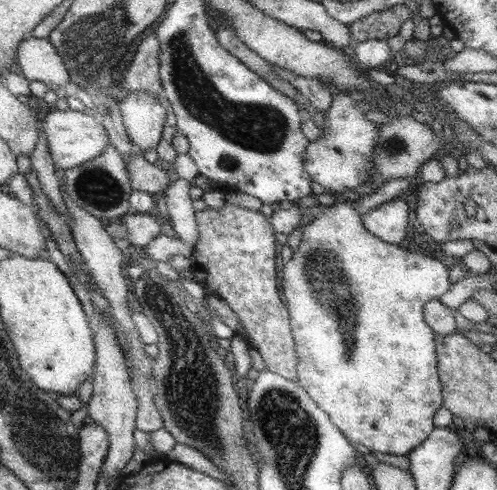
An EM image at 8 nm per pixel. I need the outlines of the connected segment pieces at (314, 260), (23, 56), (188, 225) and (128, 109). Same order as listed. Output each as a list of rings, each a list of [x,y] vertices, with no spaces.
[[[337,200],[304,226],[300,246],[282,274],[282,290],[293,316],[300,386],[326,410],[334,426],[365,451],[396,456],[413,453],[435,430],[433,418],[444,400],[437,366],[437,335],[425,318],[425,306],[450,290],[452,282],[446,266],[370,234],[358,210],[346,200]]]
[[[31,35],[20,45],[18,56],[23,74],[30,81],[46,82],[55,92],[73,87],[73,76],[52,39]]]
[[[178,179],[166,189],[164,197],[176,236],[194,248],[200,238],[200,232],[195,222],[195,211],[192,207],[194,199],[188,193],[192,185],[194,184],[190,181]]]
[[[150,93],[128,94],[120,104],[122,118],[131,142],[140,153],[158,146],[166,123],[167,105]]]

